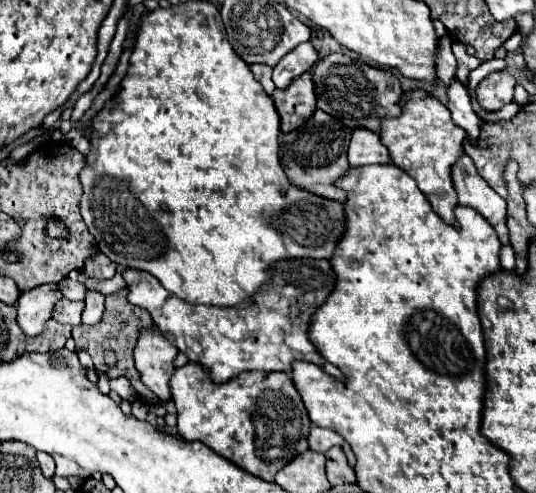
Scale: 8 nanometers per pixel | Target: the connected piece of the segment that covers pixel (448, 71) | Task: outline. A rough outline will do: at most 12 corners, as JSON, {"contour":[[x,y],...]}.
{"contour":[[439,39],[435,73],[445,85],[455,77],[451,39]]}

